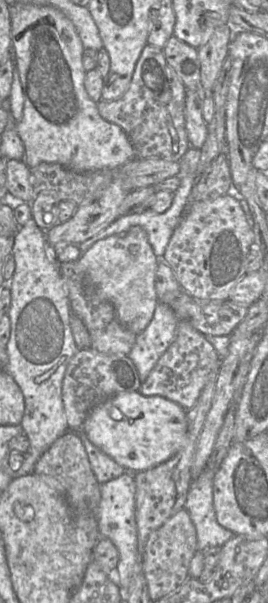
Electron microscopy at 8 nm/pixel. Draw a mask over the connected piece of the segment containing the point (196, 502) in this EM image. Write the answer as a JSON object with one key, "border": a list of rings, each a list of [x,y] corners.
{"border":[[[207,467],[192,481],[184,506],[196,529],[197,549],[203,552],[212,547],[222,547],[235,536],[217,522],[213,505],[214,473]]]}

